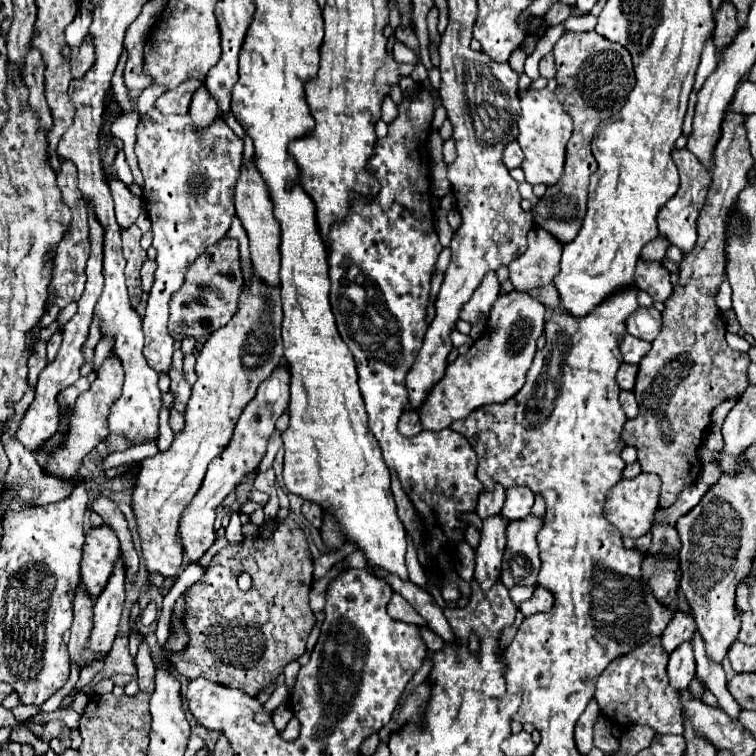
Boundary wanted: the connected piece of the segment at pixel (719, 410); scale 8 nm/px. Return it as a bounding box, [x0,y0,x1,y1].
[711,397,739,426]

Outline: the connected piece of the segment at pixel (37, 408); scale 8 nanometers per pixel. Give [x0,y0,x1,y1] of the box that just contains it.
[16,213,104,453]

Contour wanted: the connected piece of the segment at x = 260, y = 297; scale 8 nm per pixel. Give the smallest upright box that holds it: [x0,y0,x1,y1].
[132,269,284,577]

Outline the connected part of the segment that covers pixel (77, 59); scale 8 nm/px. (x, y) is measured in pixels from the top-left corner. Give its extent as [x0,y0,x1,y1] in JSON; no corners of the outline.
[70,43,96,79]

